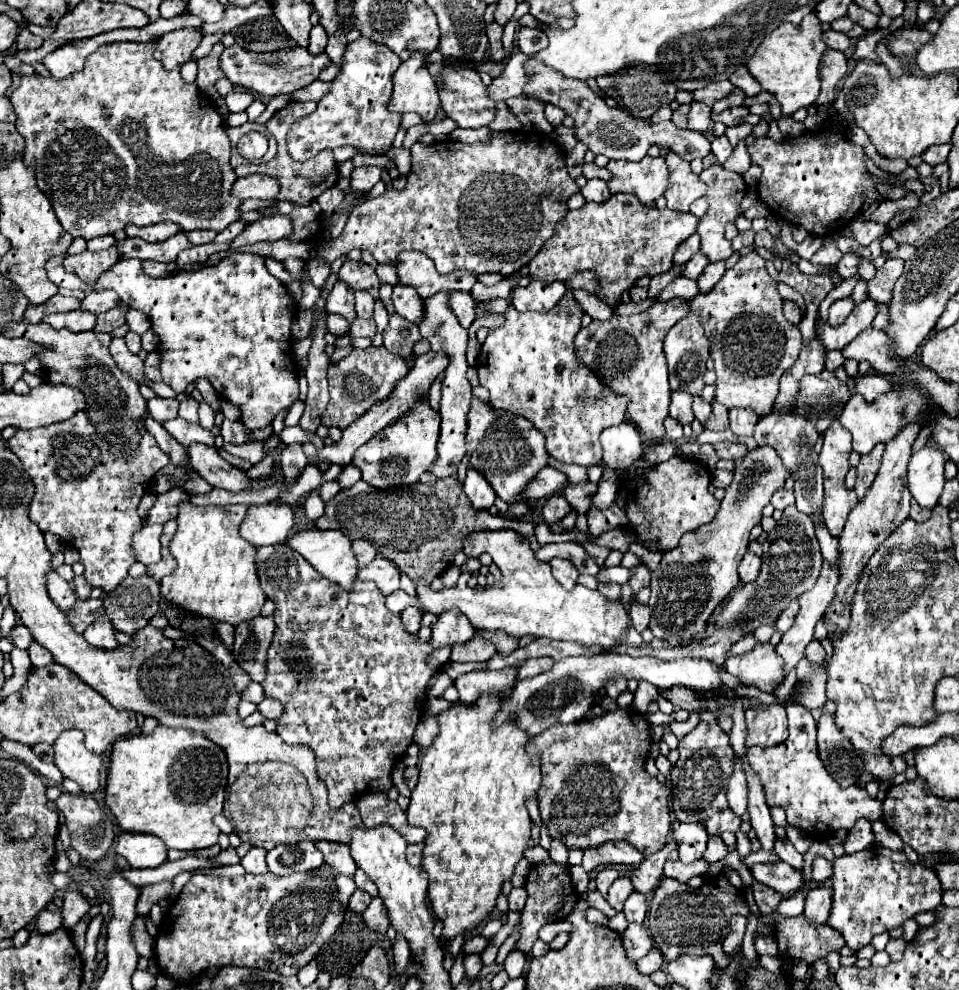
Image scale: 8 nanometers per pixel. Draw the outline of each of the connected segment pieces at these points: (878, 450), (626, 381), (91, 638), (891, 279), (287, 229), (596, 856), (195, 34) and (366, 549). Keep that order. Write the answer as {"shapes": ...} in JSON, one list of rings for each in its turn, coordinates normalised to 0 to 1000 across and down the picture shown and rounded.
{"shapes":[[[[916,447],[909,454],[909,458],[897,462],[897,468],[893,472],[893,490],[891,490],[891,496],[895,500],[895,506],[901,504],[901,500],[905,498],[907,490],[911,488],[911,484],[916,480],[918,466],[920,466],[920,456],[922,456],[922,447]]],[[[709,300],[694,306],[684,304],[676,314],[659,320],[638,318],[634,324],[619,322],[613,330],[605,332],[599,342],[603,365],[617,373],[624,383],[638,393],[638,397],[655,399],[655,423],[665,431],[672,447],[686,447],[692,443],[692,423],[697,421],[699,411],[699,389],[690,346],[697,332],[719,316],[717,312],[719,310]]],[[[108,621],[108,623],[102,623],[90,637],[88,637],[88,643],[94,652],[98,654],[104,654],[104,656],[121,656],[125,649],[121,645],[121,637],[119,637],[119,631],[117,627]]],[[[924,262],[922,270],[913,274],[913,278],[905,284],[905,298],[911,304],[928,306],[930,304],[930,292],[934,282],[941,278],[943,264],[941,262]]],[[[284,217],[275,219],[271,223],[265,223],[257,227],[257,231],[242,243],[240,252],[250,252],[261,245],[269,243],[290,243],[290,241],[300,241],[304,237],[304,221],[302,217]]],[[[634,849],[630,854],[624,854],[621,858],[611,858],[609,860],[609,870],[607,876],[609,880],[617,880],[626,874],[659,874],[665,876],[672,870],[672,864],[655,854],[653,849]]],[[[192,27],[177,33],[171,33],[167,39],[161,41],[158,56],[171,64],[173,70],[181,70],[200,60],[200,52],[206,47],[211,39],[209,29]]],[[[369,546],[369,557],[371,557],[371,563],[373,563],[373,571],[375,573],[382,573],[384,569],[388,569],[394,561],[392,553],[388,553],[384,546]]]]}

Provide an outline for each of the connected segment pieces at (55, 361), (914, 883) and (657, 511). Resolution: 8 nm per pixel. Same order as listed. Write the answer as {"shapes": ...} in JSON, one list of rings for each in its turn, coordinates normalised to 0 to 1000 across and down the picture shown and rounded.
{"shapes":[[[[10,324],[8,328],[4,328],[2,338],[4,340],[25,338],[27,342],[48,351],[42,357],[38,357],[38,361],[50,373],[50,387],[73,389],[90,399],[88,417],[92,419],[94,429],[100,433],[100,439],[113,445],[115,458],[127,458],[127,452],[129,456],[136,452],[144,452],[150,431],[148,425],[154,419],[152,403],[146,399],[142,385],[136,385],[136,381],[129,381],[121,373],[121,367],[113,357],[113,346],[117,342],[113,336],[98,336],[98,334],[75,336],[69,332],[58,334],[48,326],[31,328],[27,324]]],[[[907,856],[870,870],[868,884],[868,920],[863,934],[878,942],[888,961],[899,959],[920,940],[941,936],[955,922],[974,920],[982,914],[982,896],[976,882],[968,876],[951,874],[943,860]]],[[[703,460],[697,466],[686,468],[667,484],[651,488],[638,514],[615,514],[611,518],[613,536],[617,540],[626,540],[642,532],[657,532],[667,540],[669,551],[682,557],[703,555],[715,536],[728,534],[730,530],[742,526],[742,522],[747,520],[751,506],[738,496],[738,490],[740,478],[736,472],[730,472],[713,462]]]]}

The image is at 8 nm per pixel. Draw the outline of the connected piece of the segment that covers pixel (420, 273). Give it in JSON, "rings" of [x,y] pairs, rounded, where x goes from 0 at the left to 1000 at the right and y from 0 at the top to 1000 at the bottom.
{"rings":[[[419,254],[413,262],[413,276],[421,288],[430,288],[438,300],[448,300],[457,294],[490,294],[498,284],[496,276],[473,274],[459,278],[450,268],[450,262],[442,256]]]}

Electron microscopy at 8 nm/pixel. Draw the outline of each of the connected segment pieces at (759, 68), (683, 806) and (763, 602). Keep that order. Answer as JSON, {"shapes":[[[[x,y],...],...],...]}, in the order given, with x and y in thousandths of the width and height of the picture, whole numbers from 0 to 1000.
{"shapes":[[[[843,13],[834,25],[813,23],[805,33],[797,37],[792,47],[788,49],[786,58],[778,64],[782,74],[795,86],[797,92],[809,96],[811,104],[815,106],[818,116],[826,116],[834,108],[847,106],[855,96],[855,58],[863,45],[857,41],[857,23],[849,13]]],[[[730,724],[726,736],[722,736],[707,753],[709,767],[701,777],[701,819],[707,829],[736,829],[736,839],[740,843],[751,843],[755,839],[767,841],[772,837],[772,825],[763,821],[757,809],[757,791],[763,783],[763,753],[759,742],[751,736],[749,728],[742,724]]],[[[828,510],[820,512],[809,532],[799,538],[795,557],[795,573],[788,587],[774,589],[763,597],[759,611],[745,625],[747,635],[772,633],[778,639],[786,639],[792,631],[807,631],[811,621],[822,613],[826,605],[832,605],[834,599],[849,593],[857,571],[857,559],[849,540],[847,524],[834,518]]]]}

